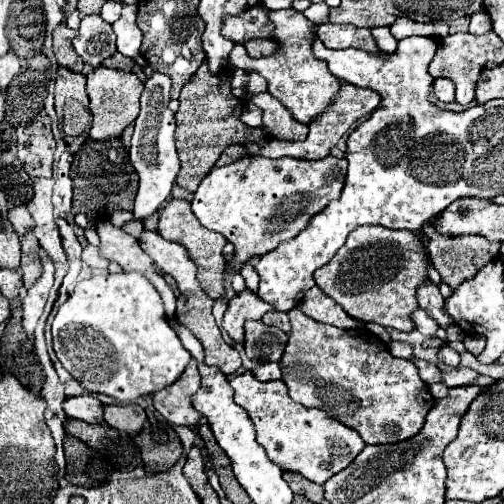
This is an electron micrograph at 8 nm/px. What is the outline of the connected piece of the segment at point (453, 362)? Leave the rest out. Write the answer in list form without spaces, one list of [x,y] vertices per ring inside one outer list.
[[[442,345],[442,347],[438,349],[438,361],[440,361],[440,363],[446,363],[446,365],[450,365],[450,367],[456,367],[456,365],[460,363],[460,355],[458,355],[450,345]]]

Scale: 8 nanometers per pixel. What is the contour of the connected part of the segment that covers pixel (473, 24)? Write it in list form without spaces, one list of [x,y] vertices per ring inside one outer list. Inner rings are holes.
[[[478,11],[472,15],[472,21],[470,21],[470,33],[474,35],[482,35],[482,33],[488,33],[492,29],[492,21],[488,17],[486,11]]]

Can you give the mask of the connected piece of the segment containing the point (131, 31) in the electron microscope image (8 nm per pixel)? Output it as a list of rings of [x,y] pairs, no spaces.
[[[123,5],[120,19],[112,25],[116,33],[116,47],[126,57],[140,57],[140,43],[142,43],[142,31],[138,29],[136,19],[138,5]]]

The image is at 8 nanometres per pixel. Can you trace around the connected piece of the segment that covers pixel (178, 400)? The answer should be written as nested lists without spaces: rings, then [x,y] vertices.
[[[192,359],[184,375],[170,387],[158,391],[154,395],[154,407],[162,413],[162,417],[174,425],[196,427],[202,415],[194,409],[192,397],[200,387],[200,373],[196,361]]]

